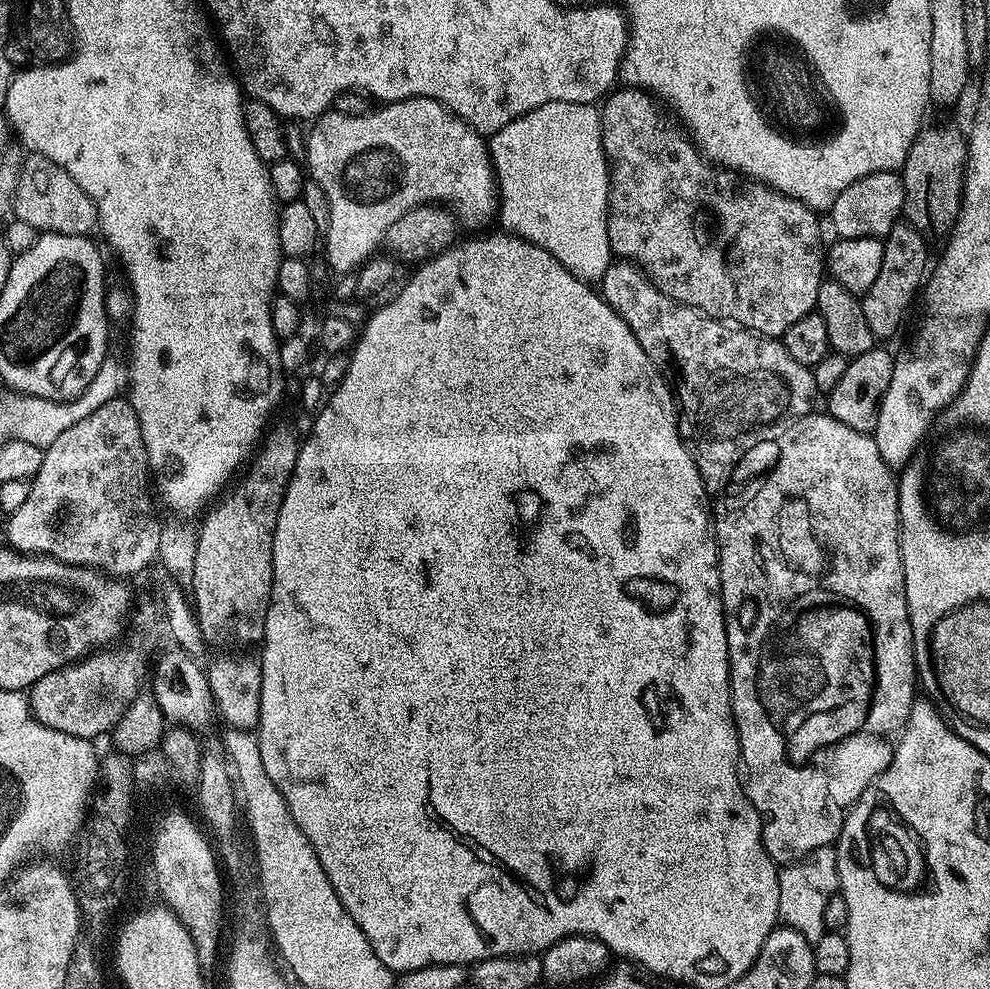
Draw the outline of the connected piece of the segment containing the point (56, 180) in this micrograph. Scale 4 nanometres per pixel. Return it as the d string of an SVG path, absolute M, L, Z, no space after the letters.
M35 154L25 159L24 169L20 171L16 195L12 197L12 212L15 219L30 222L30 226L34 226L40 234L57 232L88 236L91 228L95 229L98 224L96 207L86 190L82 190L82 186L78 186L78 182L74 182L74 178L70 178L62 166Z

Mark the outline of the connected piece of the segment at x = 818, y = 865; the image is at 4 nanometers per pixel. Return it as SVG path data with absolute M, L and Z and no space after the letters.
M835 845L819 847L803 860L785 865L779 873L779 919L781 923L785 927L798 930L808 941L817 942L827 932L826 904L831 897L837 895L840 886Z

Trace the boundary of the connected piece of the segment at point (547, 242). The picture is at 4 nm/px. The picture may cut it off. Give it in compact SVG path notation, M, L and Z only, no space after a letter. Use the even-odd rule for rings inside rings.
M546 102L502 126L502 130L491 133L487 141L488 155L492 157L492 170L496 174L496 187L498 189L498 221L503 231L510 232L514 236L520 236L523 240L534 242L534 246L542 246L570 274L574 274L579 280L585 282L598 282L606 274L606 270L612 263L614 257L610 238L608 237L608 192L612 189L612 178L610 175L610 161L604 152L604 132L600 128L600 113L593 105L579 104L578 102Z

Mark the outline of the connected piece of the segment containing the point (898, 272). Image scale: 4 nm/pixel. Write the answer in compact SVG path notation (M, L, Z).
M897 222L890 234L883 237L882 267L878 269L878 278L860 296L862 314L866 314L866 326L870 326L873 337L892 336L900 328L912 299L917 299L926 280L928 264L928 244L923 232L919 232L913 224Z

